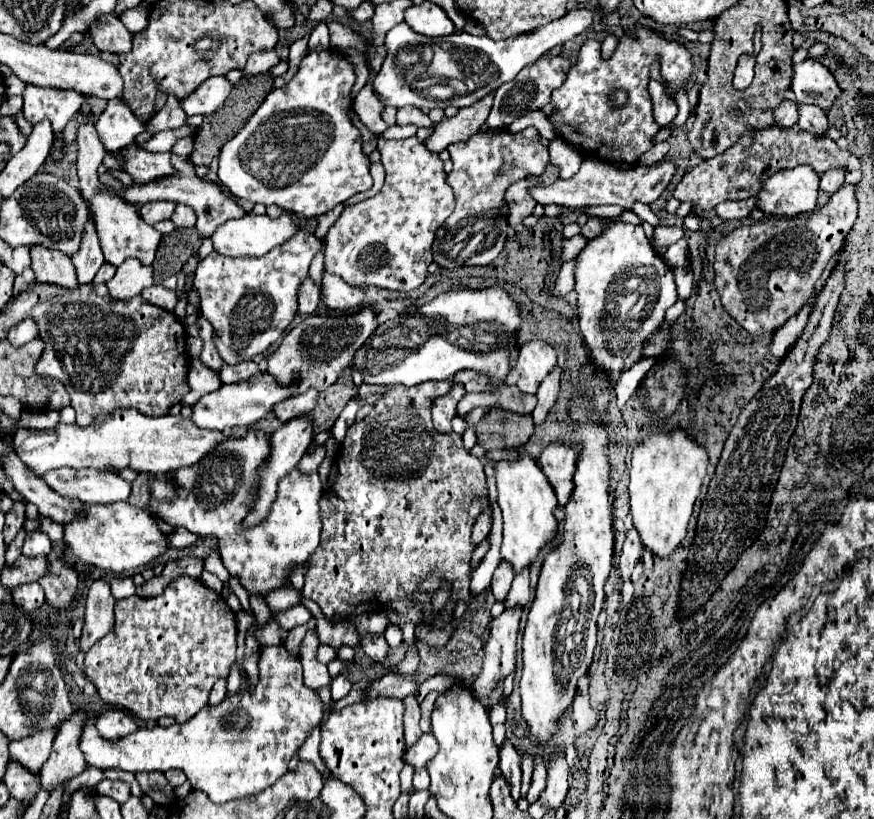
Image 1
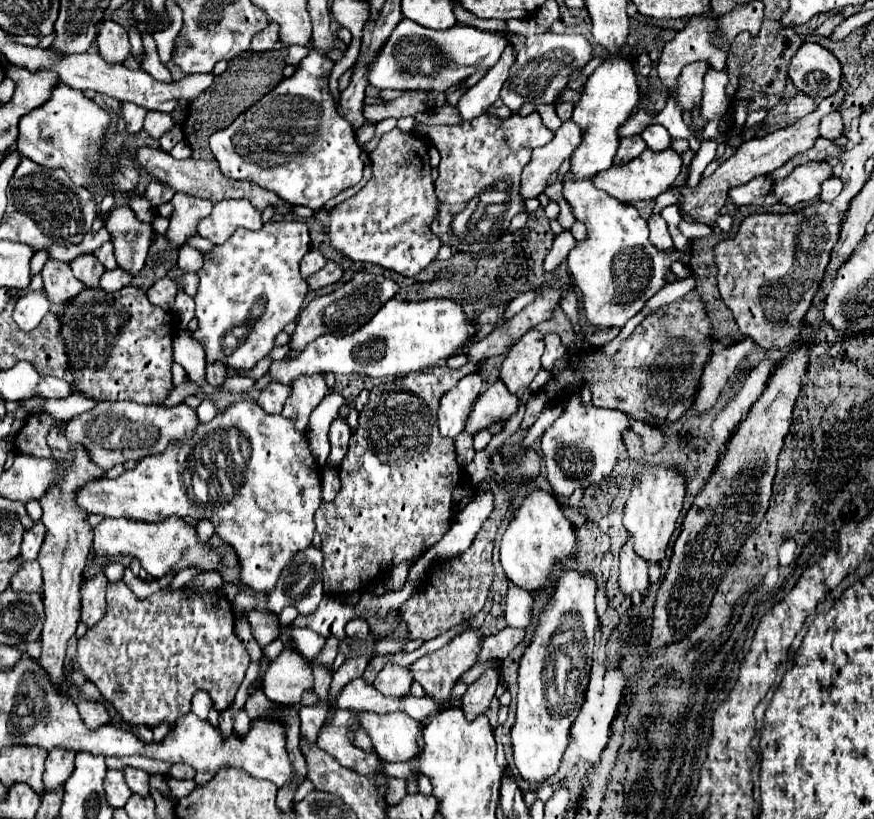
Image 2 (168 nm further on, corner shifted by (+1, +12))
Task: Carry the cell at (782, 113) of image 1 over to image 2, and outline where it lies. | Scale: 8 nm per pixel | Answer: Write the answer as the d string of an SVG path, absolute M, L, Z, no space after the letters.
M797 93L789 103L787 103L787 115L791 117L791 119L801 119L801 117L805 117L807 113L811 113L811 111L815 111L815 101L813 101L813 97L809 97L809 95L805 95L805 93Z

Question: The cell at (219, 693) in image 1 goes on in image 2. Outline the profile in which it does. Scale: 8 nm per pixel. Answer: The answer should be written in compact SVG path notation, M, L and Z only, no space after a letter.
M197 691L197 695L193 697L193 707L191 711L199 717L199 719L207 719L207 713L211 709L213 701L211 701L211 695L207 691Z

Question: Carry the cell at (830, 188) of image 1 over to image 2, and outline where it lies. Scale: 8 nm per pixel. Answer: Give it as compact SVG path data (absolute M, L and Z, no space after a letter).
M833 175L833 177L829 177L823 185L821 185L821 199L825 199L825 201L833 201L839 193L841 193L841 179L837 177L837 175Z

